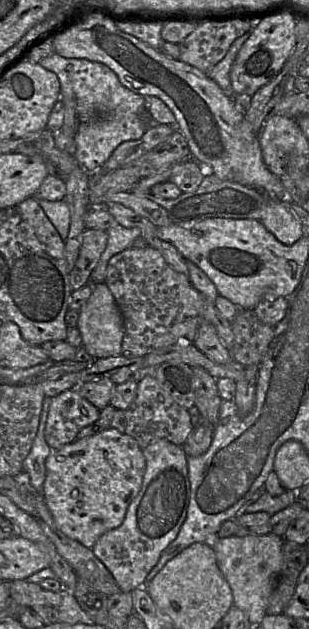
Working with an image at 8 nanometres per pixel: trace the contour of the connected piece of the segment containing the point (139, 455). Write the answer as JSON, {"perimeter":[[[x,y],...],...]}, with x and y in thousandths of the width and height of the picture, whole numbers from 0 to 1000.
{"perimeter":[[[359,679],[168,715],[146,733],[146,744],[139,792],[184,839],[217,854],[298,873],[337,847],[398,831],[417,801],[456,777],[469,727],[434,696]]]}

